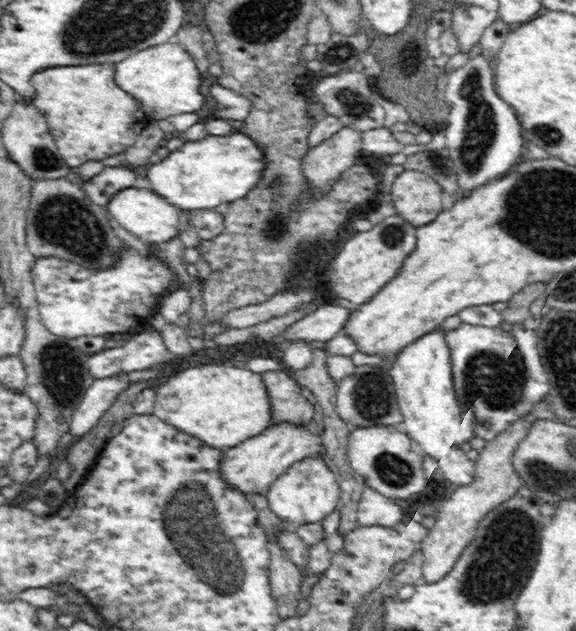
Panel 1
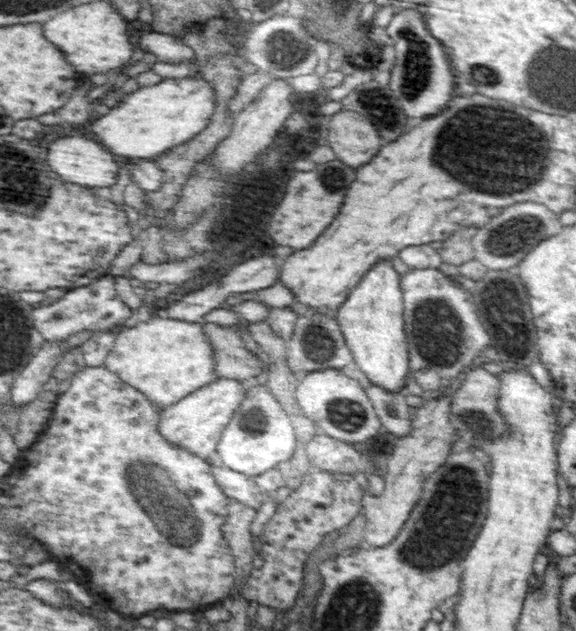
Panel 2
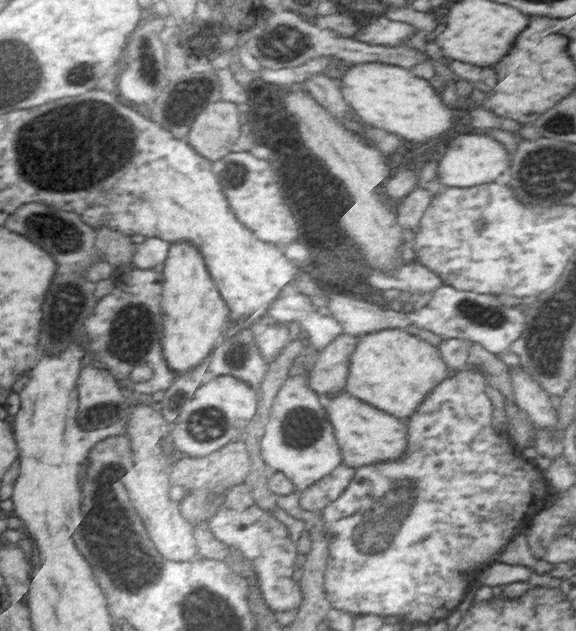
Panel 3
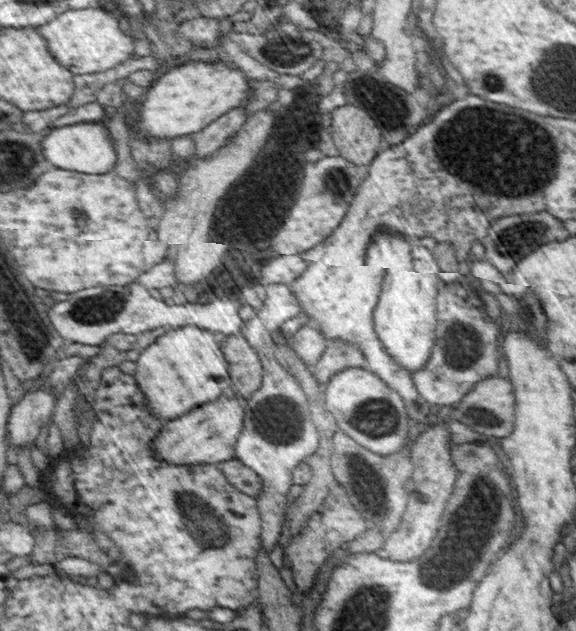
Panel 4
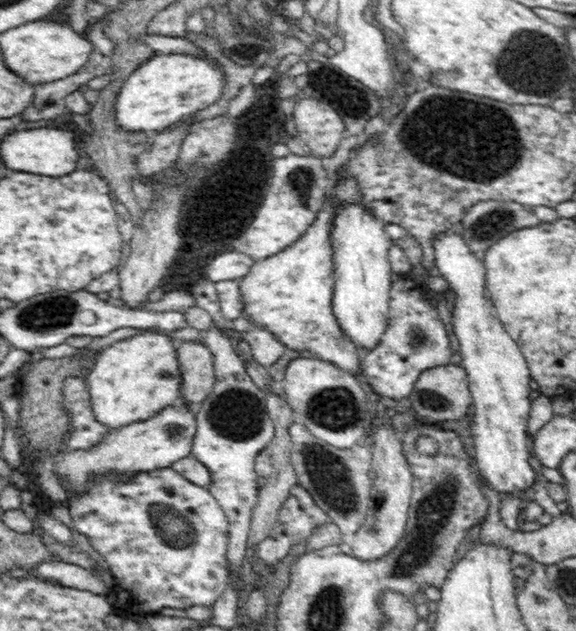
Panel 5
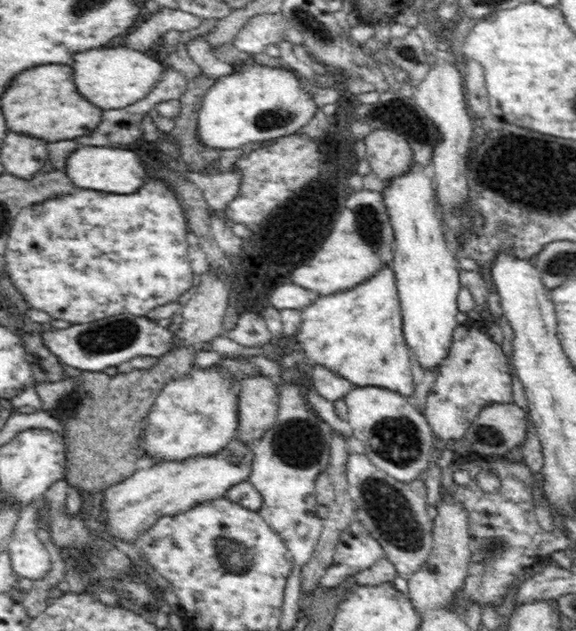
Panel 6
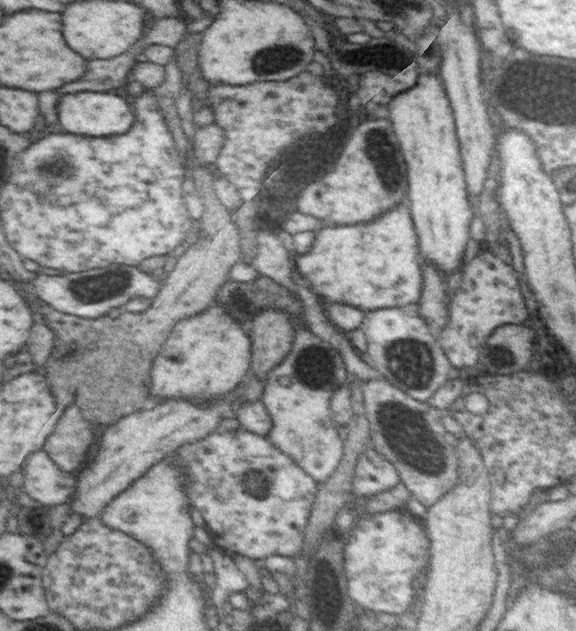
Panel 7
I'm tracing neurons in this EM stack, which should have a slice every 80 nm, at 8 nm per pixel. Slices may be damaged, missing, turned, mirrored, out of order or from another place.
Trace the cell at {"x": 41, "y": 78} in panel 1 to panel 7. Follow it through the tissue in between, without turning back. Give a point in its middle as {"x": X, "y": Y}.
{"x": 27, "y": 51}

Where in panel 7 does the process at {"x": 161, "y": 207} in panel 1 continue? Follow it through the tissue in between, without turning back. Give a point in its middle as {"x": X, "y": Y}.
{"x": 90, "y": 114}

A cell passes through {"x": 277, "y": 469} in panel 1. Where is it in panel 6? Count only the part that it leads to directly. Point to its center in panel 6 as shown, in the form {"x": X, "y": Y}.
{"x": 131, "y": 508}

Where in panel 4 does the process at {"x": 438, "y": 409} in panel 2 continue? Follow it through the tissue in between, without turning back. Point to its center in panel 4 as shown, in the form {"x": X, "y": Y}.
{"x": 435, "y": 477}

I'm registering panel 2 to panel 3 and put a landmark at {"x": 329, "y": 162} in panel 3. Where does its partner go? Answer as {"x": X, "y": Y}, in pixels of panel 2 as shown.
{"x": 237, "y": 170}

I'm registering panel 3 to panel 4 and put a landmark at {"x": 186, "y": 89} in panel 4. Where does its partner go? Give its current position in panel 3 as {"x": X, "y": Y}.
{"x": 385, "y": 82}

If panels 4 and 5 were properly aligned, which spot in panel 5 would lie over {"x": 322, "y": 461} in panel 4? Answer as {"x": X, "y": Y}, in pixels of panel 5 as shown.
{"x": 281, "y": 456}

